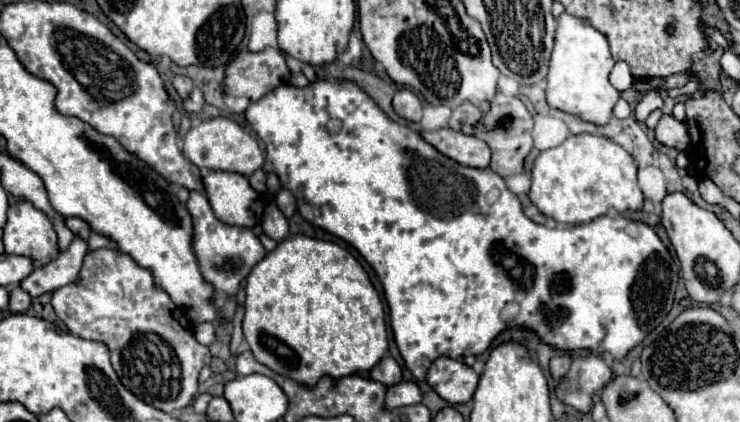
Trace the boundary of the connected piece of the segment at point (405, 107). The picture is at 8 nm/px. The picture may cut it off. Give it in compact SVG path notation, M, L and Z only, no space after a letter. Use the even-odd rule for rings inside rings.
M403 88L403 90L399 90L395 94L395 98L393 98L393 110L397 112L397 116L401 116L401 118L405 118L409 122L419 122L421 120L421 102L407 88Z

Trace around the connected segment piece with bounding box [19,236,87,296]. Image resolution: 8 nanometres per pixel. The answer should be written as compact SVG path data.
M75 236L69 248L63 250L57 260L53 260L45 268L35 268L25 280L21 280L19 286L31 296L41 296L45 292L53 292L61 286L67 286L79 276L85 254L87 242L81 236Z

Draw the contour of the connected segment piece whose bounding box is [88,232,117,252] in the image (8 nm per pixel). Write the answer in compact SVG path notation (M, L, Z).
M92 232L88 240L88 252L103 247L117 249L116 244L113 241L111 241L108 237Z

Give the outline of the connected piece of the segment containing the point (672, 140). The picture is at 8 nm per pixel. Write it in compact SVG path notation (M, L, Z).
M663 116L655 128L655 138L657 142L677 148L677 150L687 150L689 146L689 134L683 122L677 122L673 116Z

